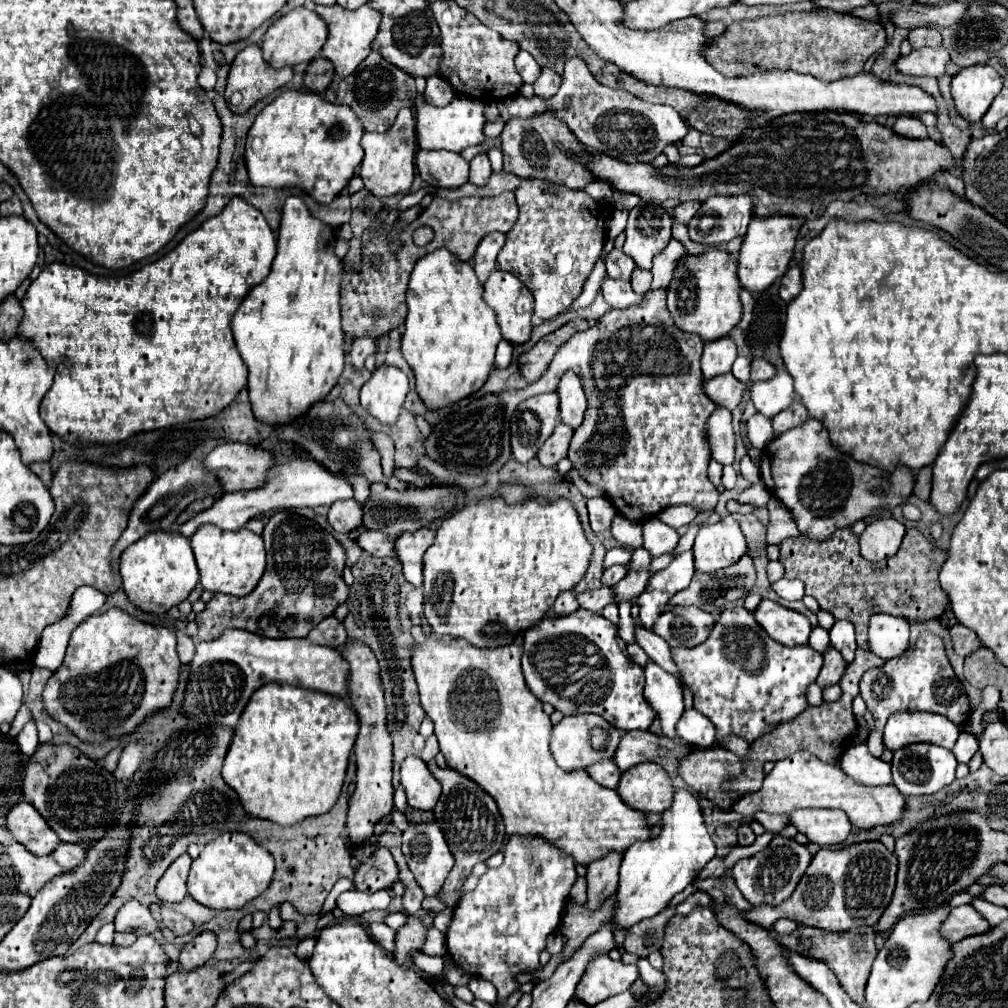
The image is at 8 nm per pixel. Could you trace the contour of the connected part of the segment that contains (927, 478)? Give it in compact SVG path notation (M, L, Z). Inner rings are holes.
M922 467L916 473L914 495L918 495L920 499L928 499L930 497L930 489L932 489L932 467Z

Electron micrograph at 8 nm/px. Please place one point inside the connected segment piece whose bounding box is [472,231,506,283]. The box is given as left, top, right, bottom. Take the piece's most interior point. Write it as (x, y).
(484, 260)

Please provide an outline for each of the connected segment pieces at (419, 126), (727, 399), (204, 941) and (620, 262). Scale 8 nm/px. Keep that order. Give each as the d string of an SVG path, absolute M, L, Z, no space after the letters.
M456 95L452 103L446 107L434 107L426 103L422 97L414 103L416 110L416 136L420 149L448 149L460 153L462 149L472 145L482 145L486 141L484 135L484 103L480 99L472 99L468 95Z
M732 373L704 379L704 393L708 395L708 399L712 399L718 407L726 407L730 411L740 403L744 389L746 385L736 381Z
M204 931L184 945L178 961L184 971L194 971L202 967L208 959L212 959L214 949L216 949L216 935L212 931Z
M612 249L606 255L604 263L606 263L608 277L612 277L612 279L624 279L624 281L630 281L630 275L632 275L634 265L636 265L632 261L632 257L628 257L622 249Z

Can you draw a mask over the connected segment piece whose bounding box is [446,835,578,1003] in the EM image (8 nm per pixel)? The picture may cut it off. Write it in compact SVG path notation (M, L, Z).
M510 835L502 853L496 853L486 861L488 867L496 869L488 869L478 879L476 889L460 897L452 915L452 923L446 931L446 947L454 963L472 977L484 977L494 983L498 989L498 1003L518 989L518 983L514 981L516 973L540 965L538 955L546 947L546 937L558 929L564 907L570 897L570 889L578 877L574 859L538 835Z

